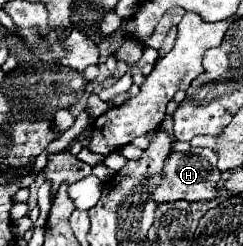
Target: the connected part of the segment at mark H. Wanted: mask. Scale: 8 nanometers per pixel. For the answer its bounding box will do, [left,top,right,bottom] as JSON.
[154,148,222,204]

